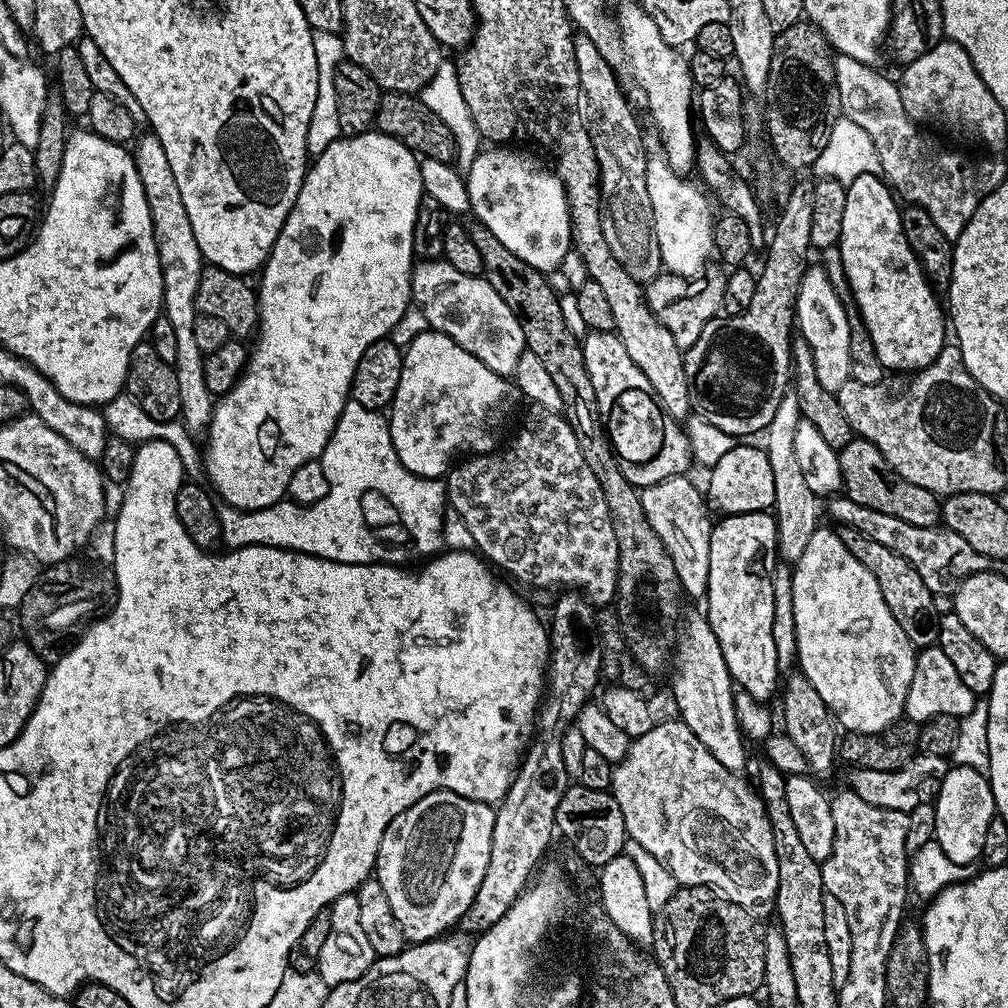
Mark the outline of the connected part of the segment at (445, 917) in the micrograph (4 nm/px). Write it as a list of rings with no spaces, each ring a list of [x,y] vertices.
[[[431,792],[386,826],[374,878],[386,890],[405,941],[421,944],[435,940],[443,937],[451,924],[463,921],[490,863],[495,816],[491,804],[453,792]]]

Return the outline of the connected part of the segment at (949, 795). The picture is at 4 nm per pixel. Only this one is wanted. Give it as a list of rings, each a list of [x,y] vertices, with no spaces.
[[[970,766],[949,767],[939,792],[934,797],[937,826],[934,842],[942,846],[942,854],[950,862],[972,866],[982,854],[982,842],[986,838],[986,826],[990,826],[993,816],[997,815],[996,803],[988,777],[971,769]]]

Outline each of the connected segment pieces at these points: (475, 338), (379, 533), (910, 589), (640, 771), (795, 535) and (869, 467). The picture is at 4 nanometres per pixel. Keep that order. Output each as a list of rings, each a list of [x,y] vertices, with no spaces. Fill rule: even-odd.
[[[443,258],[419,261],[412,271],[412,299],[415,307],[422,310],[422,314],[426,316],[431,331],[454,338],[454,342],[458,342],[462,350],[470,350],[470,354],[474,354],[478,362],[486,362],[486,366],[490,366],[490,370],[494,370],[498,375],[511,377],[515,373],[518,362],[526,350],[524,331],[514,310],[506,306],[498,290],[494,290],[494,286],[490,286],[490,282],[483,276],[462,274],[459,270],[454,270],[454,266],[450,266],[450,262]]]
[[[349,399],[319,462],[326,470],[328,479],[328,493],[322,502],[294,504],[285,498],[269,508],[259,508],[253,512],[244,512],[221,503],[216,509],[221,541],[232,550],[251,544],[265,544],[323,560],[337,560],[343,564],[404,566],[409,563],[407,560],[416,560],[419,556],[431,558],[441,551],[440,527],[444,520],[440,517],[440,511],[446,508],[445,485],[439,479],[427,480],[425,476],[416,476],[402,466],[392,445],[387,419],[377,409],[367,408],[357,400]]]
[[[841,527],[839,533],[842,546],[846,546],[846,550],[850,550],[850,554],[854,554],[854,558],[858,558],[858,562],[862,562],[862,566],[866,566],[870,574],[874,574],[874,582],[878,582],[878,590],[882,590],[882,598],[886,598],[886,606],[890,606],[894,622],[902,626],[902,634],[910,638],[912,647],[917,650],[933,647],[938,638],[940,621],[934,610],[934,593],[926,586],[926,582],[922,582],[918,570],[914,570],[914,566],[906,562],[902,554],[894,554],[890,546],[874,542],[874,538],[865,532],[856,528]]]
[[[673,718],[673,720],[664,720],[661,724],[660,721],[653,723],[652,728],[646,730],[646,734],[635,737],[629,743],[627,758],[619,761],[613,767],[610,791],[615,796],[618,806],[622,806],[622,818],[628,831],[627,839],[631,843],[650,850],[650,854],[654,854],[654,858],[658,858],[658,862],[662,862],[668,867],[670,874],[676,879],[677,885],[690,888],[710,888],[738,906],[756,910],[759,904],[771,905],[776,899],[776,891],[779,888],[778,858],[775,857],[774,834],[771,830],[771,822],[768,820],[765,803],[762,801],[759,791],[754,790],[752,784],[750,786],[746,781],[740,779],[744,778],[728,770],[722,762],[718,762],[714,758],[714,754],[702,742],[698,742],[698,737],[694,734],[694,730],[690,730],[690,726],[686,726],[684,721],[679,718]],[[716,864],[728,876],[716,876]]]
[[[788,391],[778,402],[778,410],[766,430],[768,444],[766,451],[770,458],[770,470],[774,470],[774,515],[776,517],[776,547],[779,555],[785,561],[795,562],[802,558],[802,552],[814,535],[814,530],[821,527],[820,512],[822,516],[822,500],[806,486],[805,475],[798,466],[795,458],[794,436],[795,431],[802,421],[800,415],[799,398],[795,391]]]
[[[853,438],[838,453],[843,491],[851,500],[858,502],[858,506],[890,514],[890,518],[902,518],[902,522],[910,522],[910,526],[935,528],[941,523],[941,497],[935,496],[930,490],[922,490],[922,486],[914,486],[914,482],[906,482],[906,478],[893,472],[882,458],[878,446],[874,446],[874,442]]]

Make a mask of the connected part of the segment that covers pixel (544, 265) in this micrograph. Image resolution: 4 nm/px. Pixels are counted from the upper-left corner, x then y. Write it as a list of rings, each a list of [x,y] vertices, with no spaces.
[[[488,146],[479,151],[473,165],[466,172],[466,183],[470,202],[470,212],[475,219],[482,221],[506,246],[506,250],[518,254],[522,262],[534,266],[539,272],[552,274],[561,267],[569,249],[573,247],[572,212],[568,208],[568,195],[564,189],[564,181],[548,168],[536,156],[523,152],[520,146]]]

